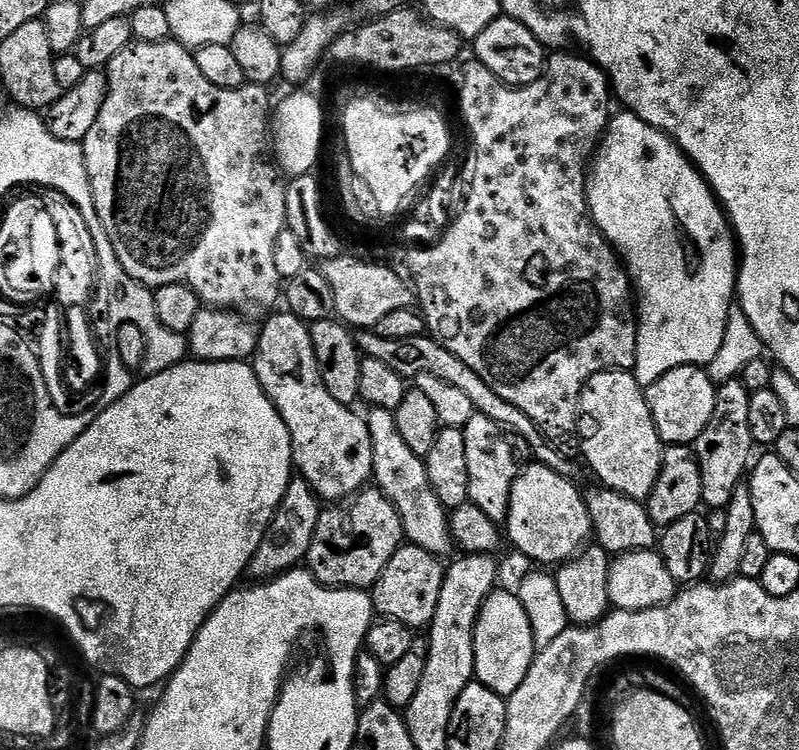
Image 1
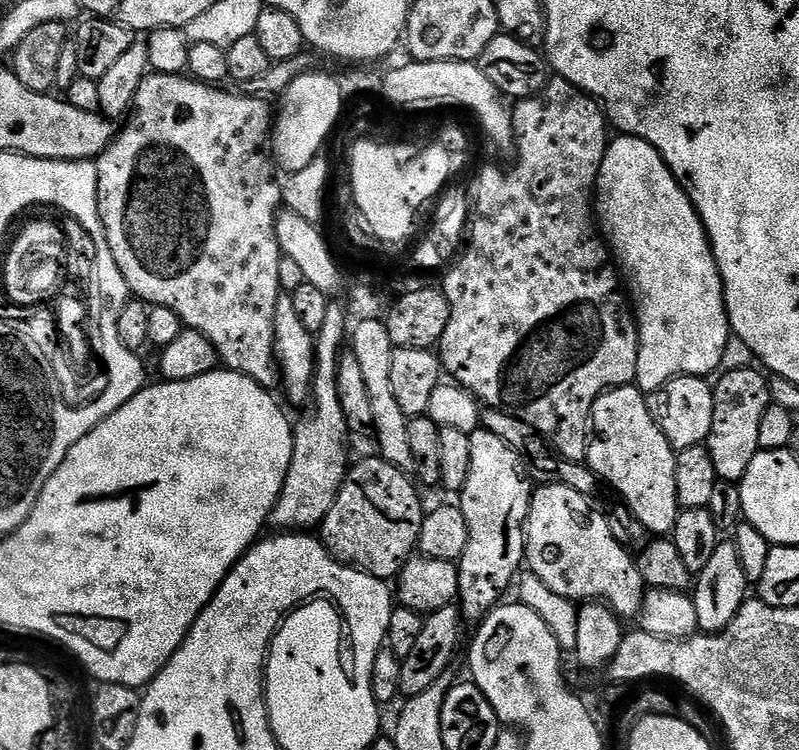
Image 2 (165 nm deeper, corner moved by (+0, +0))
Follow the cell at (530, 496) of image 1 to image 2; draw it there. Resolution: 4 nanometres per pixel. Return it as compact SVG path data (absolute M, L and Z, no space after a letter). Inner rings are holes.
M545 484L537 487L528 507L528 517L524 523L524 555L527 567L554 594L562 594L573 602L599 602L608 605L621 618L639 617L644 601L646 585L642 574L636 569L633 553L628 553L616 541L608 520L592 505L593 501L565 484Z

